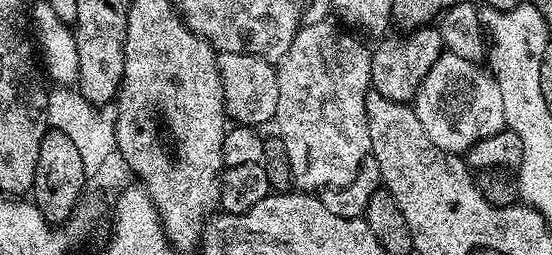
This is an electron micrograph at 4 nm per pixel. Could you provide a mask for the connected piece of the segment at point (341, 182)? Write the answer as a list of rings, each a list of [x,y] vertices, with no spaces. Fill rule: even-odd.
[[[329,22],[302,25],[291,48],[276,63],[279,108],[276,133],[287,148],[293,186],[301,192],[322,192],[347,185],[370,155],[367,96],[371,92],[371,50],[348,29]]]

